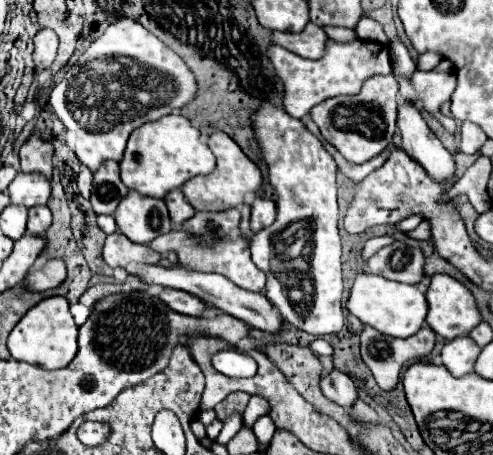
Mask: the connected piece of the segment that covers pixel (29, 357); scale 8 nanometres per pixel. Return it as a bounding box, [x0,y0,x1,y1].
[8,296,78,370]

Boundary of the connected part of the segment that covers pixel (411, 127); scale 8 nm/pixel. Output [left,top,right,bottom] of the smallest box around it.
[398,106,456,184]

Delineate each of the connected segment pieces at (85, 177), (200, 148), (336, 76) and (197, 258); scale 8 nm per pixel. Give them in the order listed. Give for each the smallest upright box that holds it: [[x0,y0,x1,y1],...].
[[78,168,92,198],[120,114,216,198],[268,40,390,118],[150,230,266,292]]

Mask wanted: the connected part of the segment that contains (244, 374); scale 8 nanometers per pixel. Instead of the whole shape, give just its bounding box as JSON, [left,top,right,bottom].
[212,350,256,378]

